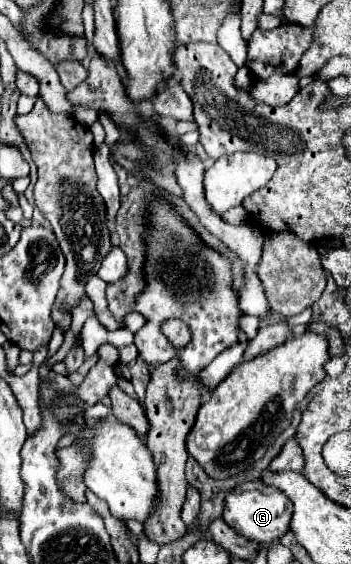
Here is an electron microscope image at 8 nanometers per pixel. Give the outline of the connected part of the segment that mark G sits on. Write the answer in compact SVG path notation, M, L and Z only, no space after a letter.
M257 480L257 482L243 482L227 494L223 520L235 532L243 534L245 538L255 540L259 544L265 544L265 542L277 542L283 534L289 532L291 514L293 514L291 500L275 486L267 486L265 482Z

